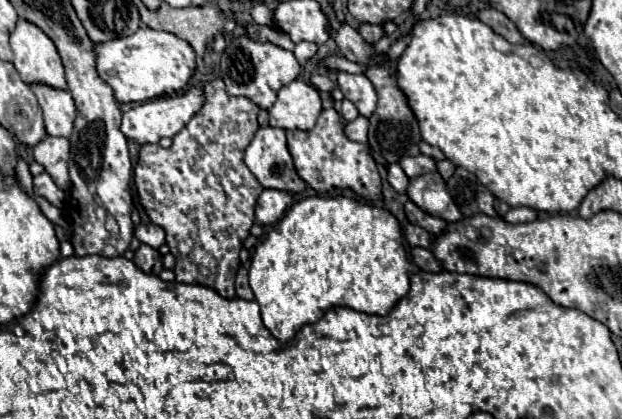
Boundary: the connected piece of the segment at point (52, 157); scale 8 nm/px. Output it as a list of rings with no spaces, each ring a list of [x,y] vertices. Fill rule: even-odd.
[[[47,136],[39,146],[33,148],[33,156],[39,164],[43,164],[45,172],[55,180],[57,186],[63,190],[71,188],[69,174],[67,174],[67,160],[69,160],[69,140],[67,138],[57,138],[57,136]]]

